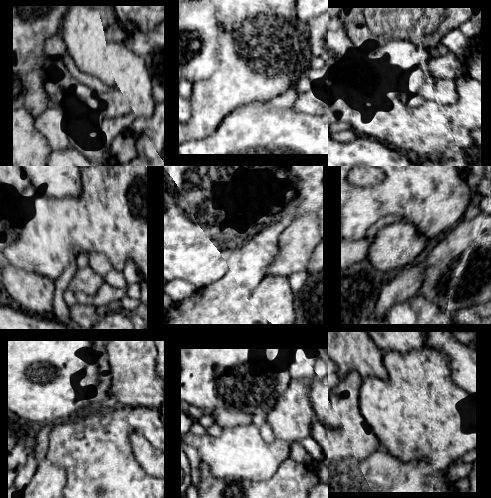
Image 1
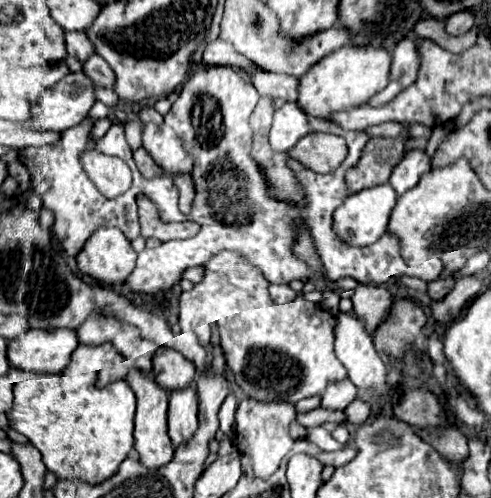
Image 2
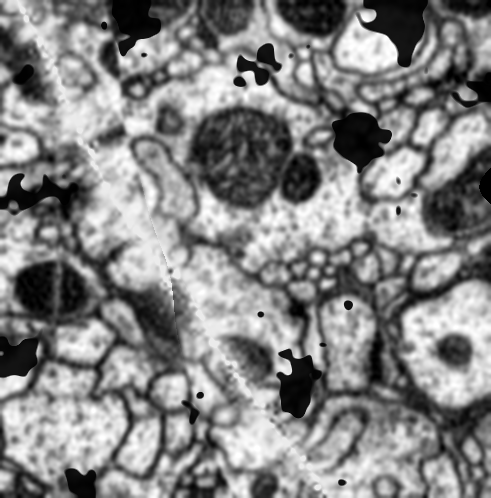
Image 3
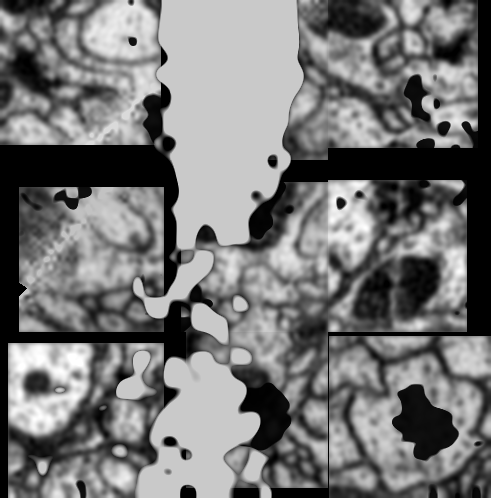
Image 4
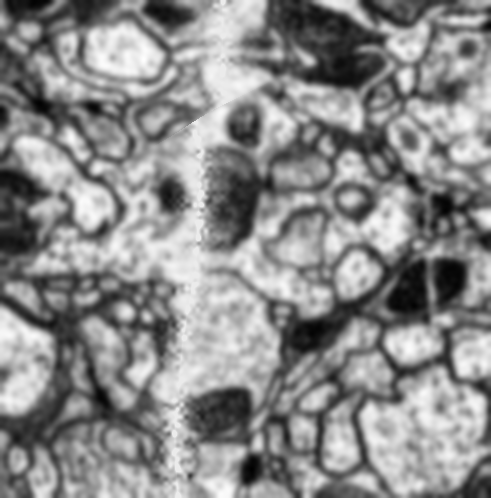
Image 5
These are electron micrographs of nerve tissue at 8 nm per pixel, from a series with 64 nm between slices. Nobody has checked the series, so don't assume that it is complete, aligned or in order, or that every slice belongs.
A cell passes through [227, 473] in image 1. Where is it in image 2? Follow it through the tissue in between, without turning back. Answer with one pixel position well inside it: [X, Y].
[263, 432]

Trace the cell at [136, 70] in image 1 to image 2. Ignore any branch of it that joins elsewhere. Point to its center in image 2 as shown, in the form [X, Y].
[343, 80]

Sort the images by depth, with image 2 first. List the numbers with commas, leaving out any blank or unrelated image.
2, 5, 4, 3, 1

